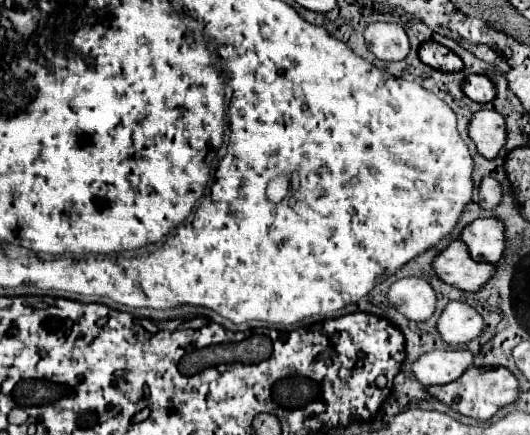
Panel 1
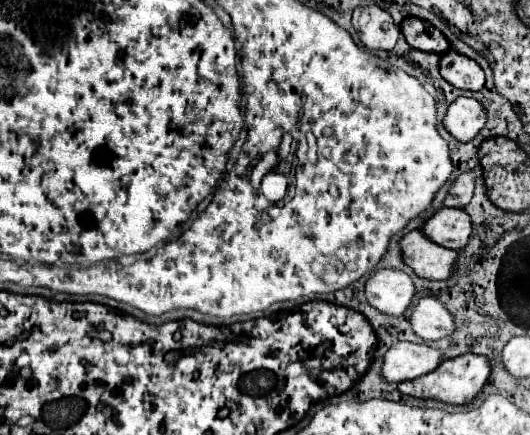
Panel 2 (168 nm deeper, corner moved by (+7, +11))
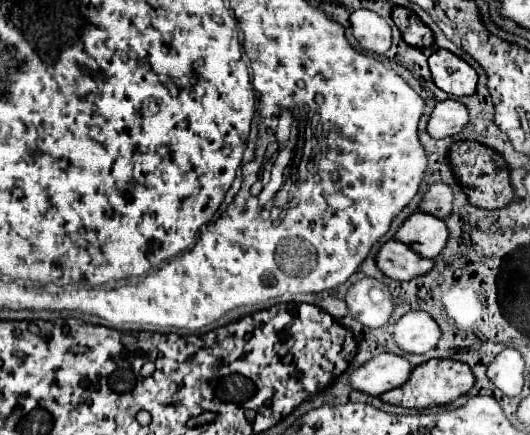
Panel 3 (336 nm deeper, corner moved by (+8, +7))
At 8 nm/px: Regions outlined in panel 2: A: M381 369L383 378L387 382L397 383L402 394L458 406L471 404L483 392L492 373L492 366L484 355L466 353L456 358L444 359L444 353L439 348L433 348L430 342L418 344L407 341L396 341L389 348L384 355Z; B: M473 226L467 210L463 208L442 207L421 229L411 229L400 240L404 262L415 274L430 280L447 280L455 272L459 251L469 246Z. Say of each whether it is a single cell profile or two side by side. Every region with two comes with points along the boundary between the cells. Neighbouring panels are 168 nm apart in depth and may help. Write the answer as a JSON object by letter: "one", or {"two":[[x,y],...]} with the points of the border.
{"A":{"two":[[445,359],[436,369],[397,383]]},"B":{"two":[[421,228],[426,235],[437,243],[458,251]]}}

